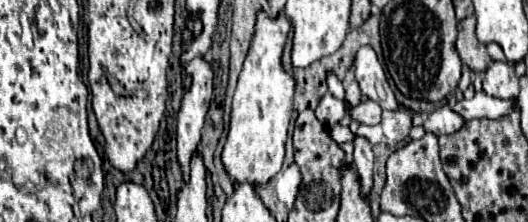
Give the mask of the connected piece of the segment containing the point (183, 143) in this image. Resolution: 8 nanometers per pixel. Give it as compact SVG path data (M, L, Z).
M192 59L188 63L186 73L192 75L192 87L182 97L182 107L178 113L178 129L176 129L176 149L178 161L182 167L184 183L190 177L190 159L200 147L200 133L204 125L204 117L212 99L212 69L206 59Z

